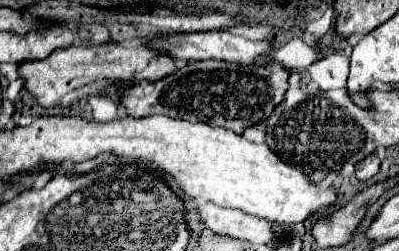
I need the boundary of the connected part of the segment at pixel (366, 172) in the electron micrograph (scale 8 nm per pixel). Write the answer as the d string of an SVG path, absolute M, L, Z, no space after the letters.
M372 153L370 157L366 157L364 161L360 161L356 165L356 179L360 181L368 181L370 177L374 177L380 171L380 159L376 153Z

